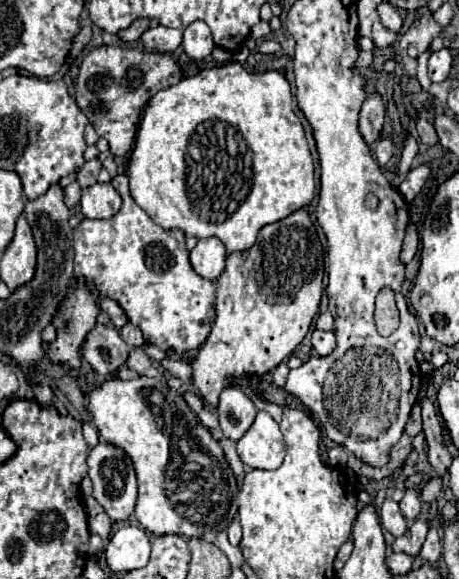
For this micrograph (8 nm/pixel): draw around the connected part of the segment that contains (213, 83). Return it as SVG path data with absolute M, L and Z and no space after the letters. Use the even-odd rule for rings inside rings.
M233 61L225 67L211 67L211 69L203 69L199 75L195 77L187 77L183 81L179 81L179 85L171 85L167 89L161 89L145 107L141 123L139 123L139 131L135 137L135 147L131 151L129 157L129 165L127 165L127 177L129 177L129 187L131 187L131 195L135 199L135 203L163 229L181 229L187 237L195 237L195 239L209 239L209 237L219 237L227 249L227 255L237 253L237 251L247 251L255 245L257 233L261 227L269 225L269 223L277 223L281 219L285 219L287 215L299 211L301 207L309 205L313 201L315 195L315 183L313 183L313 161L311 161L311 153L305 141L305 133L303 133L303 125L297 119L297 115L291 109L291 89L287 79L277 73L277 71L267 71L267 73L259 73L259 75L251 75L243 69L241 63Z

